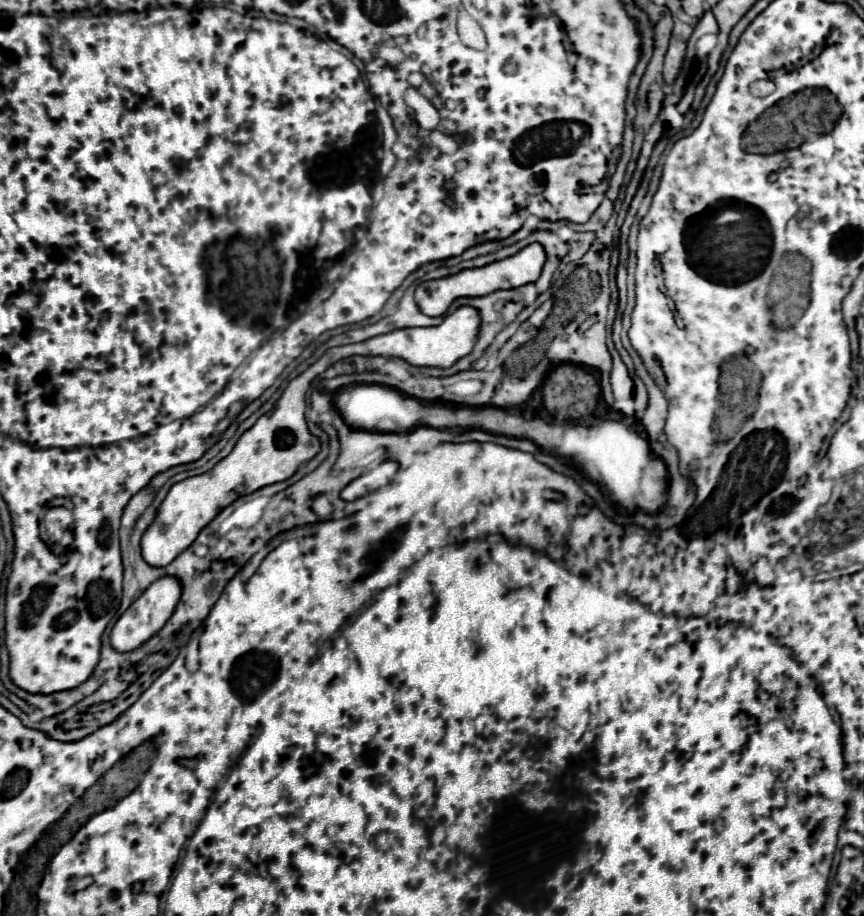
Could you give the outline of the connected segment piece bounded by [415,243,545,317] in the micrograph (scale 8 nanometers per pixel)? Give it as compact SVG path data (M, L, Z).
M531 243L525 249L521 249L519 253L489 263L485 267L475 267L475 269L463 269L455 275L443 277L443 279L433 279L433 281L423 281L421 285L417 285L415 289L415 301L419 305L419 309L429 315L429 317L439 317L443 315L449 305L457 299L457 297L481 297L481 295L489 295L497 289L515 289L527 283L535 283L541 275L545 263L545 249L539 243Z

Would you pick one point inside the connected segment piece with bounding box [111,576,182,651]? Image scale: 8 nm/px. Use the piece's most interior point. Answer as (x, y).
(148, 614)

